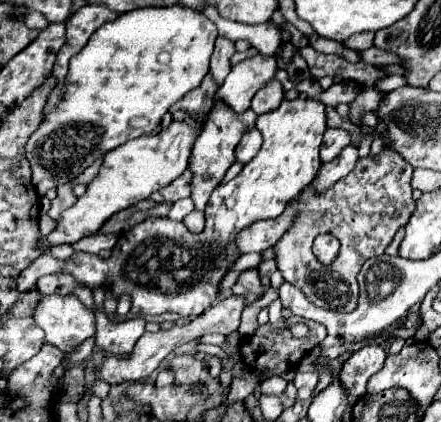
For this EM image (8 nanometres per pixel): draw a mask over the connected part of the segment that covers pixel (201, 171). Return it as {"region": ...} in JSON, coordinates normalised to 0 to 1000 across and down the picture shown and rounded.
{"region":[[[497,242],[483,256],[483,265],[469,275],[469,289],[460,299],[460,313],[447,322],[442,346],[438,346],[438,360],[433,360],[433,379],[429,379],[429,403],[438,408],[433,474],[442,479],[442,493],[447,498],[465,498],[465,483],[469,483],[483,445],[501,436],[510,408],[533,384],[533,346],[542,341],[546,318],[556,313],[556,303],[574,303],[578,299],[578,284],[583,284],[583,270],[574,261],[560,261],[551,270],[533,270],[506,242]]]}

